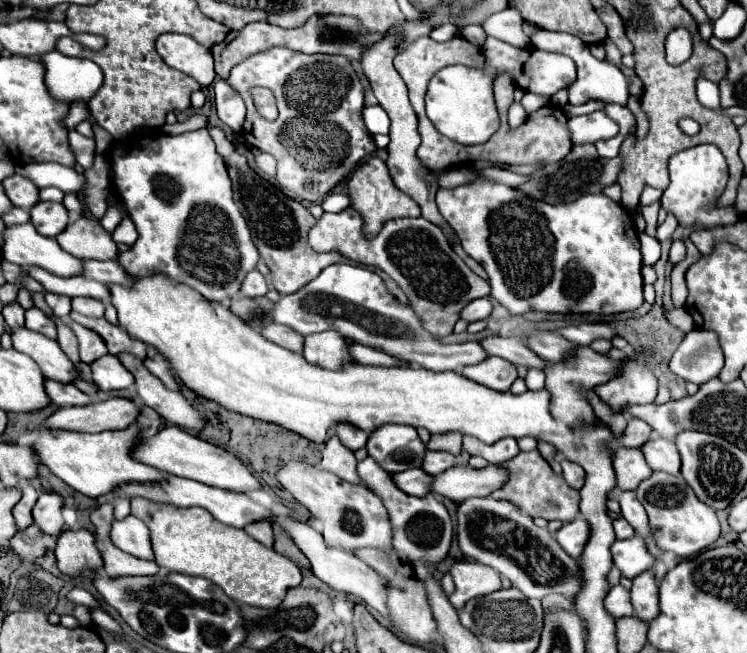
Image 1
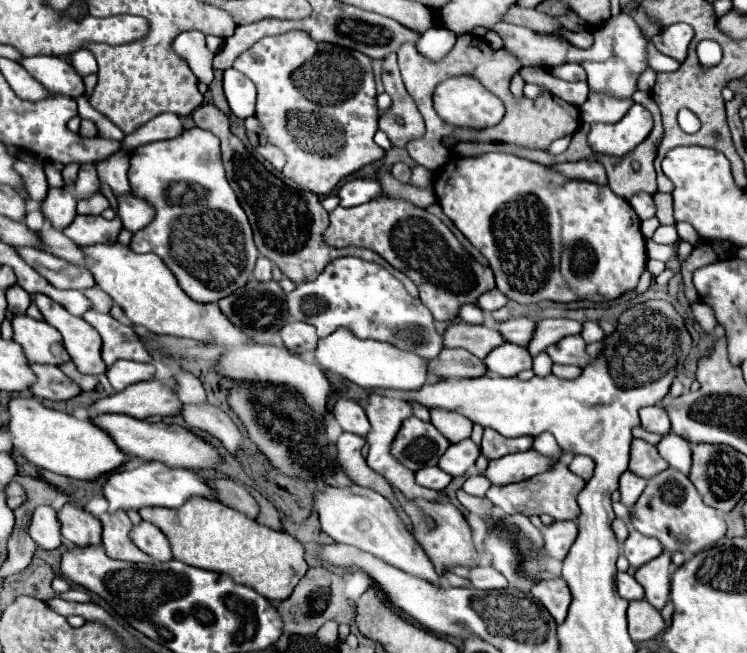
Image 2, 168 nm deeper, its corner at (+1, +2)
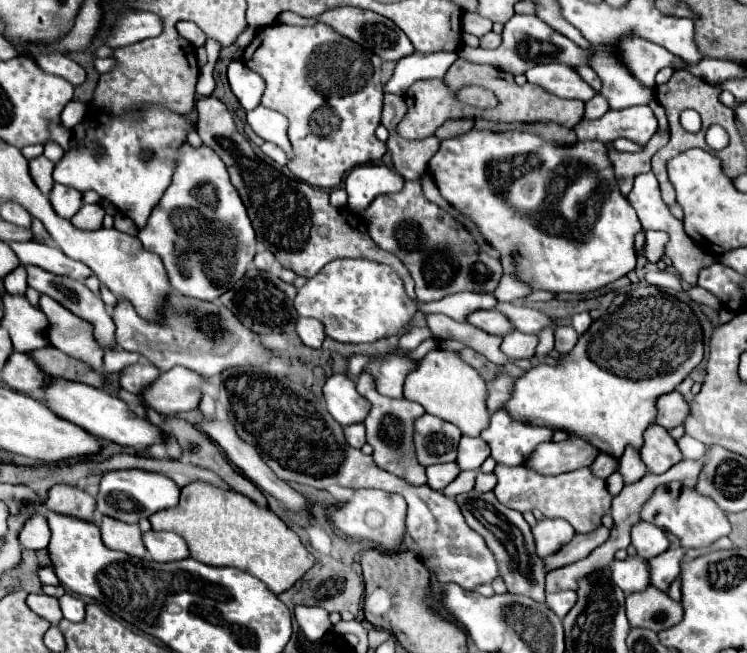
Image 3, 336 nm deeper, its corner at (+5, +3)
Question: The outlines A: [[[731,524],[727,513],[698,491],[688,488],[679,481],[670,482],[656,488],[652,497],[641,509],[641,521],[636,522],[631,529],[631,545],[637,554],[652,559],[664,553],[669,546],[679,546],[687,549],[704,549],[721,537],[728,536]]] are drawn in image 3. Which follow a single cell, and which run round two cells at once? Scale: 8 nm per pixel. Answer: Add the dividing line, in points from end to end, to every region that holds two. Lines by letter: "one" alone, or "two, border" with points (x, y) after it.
A: two, border (641, 520), (647, 520), (655, 524), (665, 534), (671, 545)

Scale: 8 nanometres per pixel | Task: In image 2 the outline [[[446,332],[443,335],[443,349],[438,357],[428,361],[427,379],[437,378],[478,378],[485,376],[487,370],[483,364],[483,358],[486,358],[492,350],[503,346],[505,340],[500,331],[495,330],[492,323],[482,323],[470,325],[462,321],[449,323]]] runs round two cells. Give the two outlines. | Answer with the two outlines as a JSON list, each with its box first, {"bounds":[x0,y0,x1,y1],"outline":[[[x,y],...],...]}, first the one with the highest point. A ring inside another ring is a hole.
[{"bounds":[443,321,505,358],"outline":[[[462,321],[449,323],[443,335],[445,349],[464,349],[478,358],[486,358],[492,350],[503,346],[505,340],[492,323],[470,325]]]},{"bounds":[427,349,487,379],"outline":[[[442,349],[434,360],[428,361],[427,379],[437,378],[478,378],[487,370],[483,359],[464,349]]]}]

